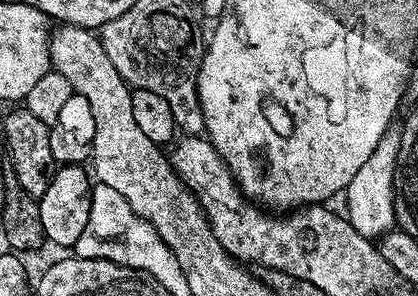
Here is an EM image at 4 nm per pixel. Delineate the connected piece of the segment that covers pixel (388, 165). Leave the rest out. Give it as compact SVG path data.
M398 126L388 127L377 149L373 149L369 161L365 161L365 165L357 169L353 181L349 181L345 192L345 198L347 198L345 217L351 222L353 229L357 229L357 233L368 237L382 237L396 226L397 160L402 136L402 130Z

